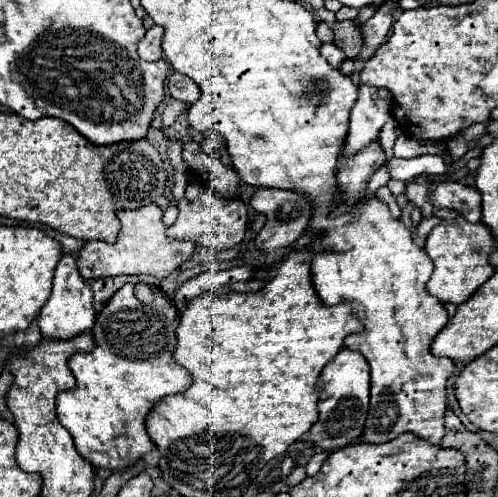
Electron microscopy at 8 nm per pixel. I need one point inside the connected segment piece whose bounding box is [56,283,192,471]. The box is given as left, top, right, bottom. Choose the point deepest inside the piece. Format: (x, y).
(130, 369)

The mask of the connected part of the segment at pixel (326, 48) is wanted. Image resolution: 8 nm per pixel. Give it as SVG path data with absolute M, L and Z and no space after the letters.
M322 43L322 49L320 49L322 57L332 65L332 67L340 67L342 59L344 59L344 53L334 45L334 43Z

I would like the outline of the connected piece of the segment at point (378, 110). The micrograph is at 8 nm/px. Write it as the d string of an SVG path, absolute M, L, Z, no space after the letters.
M360 85L360 97L350 115L348 135L340 149L340 159L350 159L368 145L380 139L384 123L392 117L394 105L390 101L380 101L376 89L370 85Z

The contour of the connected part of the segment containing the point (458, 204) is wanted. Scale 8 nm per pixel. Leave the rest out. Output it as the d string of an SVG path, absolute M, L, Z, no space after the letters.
M442 181L430 185L430 203L434 207L446 207L460 211L470 223L480 221L480 195L474 187L466 187L456 181Z

